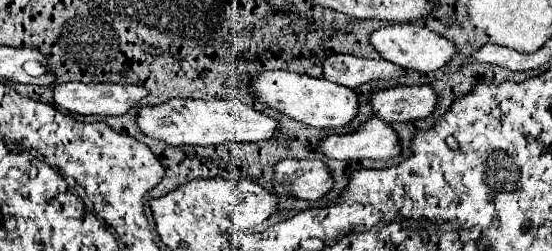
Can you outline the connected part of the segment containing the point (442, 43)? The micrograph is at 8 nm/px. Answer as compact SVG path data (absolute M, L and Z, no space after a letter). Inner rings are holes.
M394 23L394 25L382 27L370 35L370 41L386 61L392 61L404 69L412 69L420 73L430 73L446 67L458 53L456 45L450 39L430 31L424 25L412 25L412 23L402 23L402 25Z

